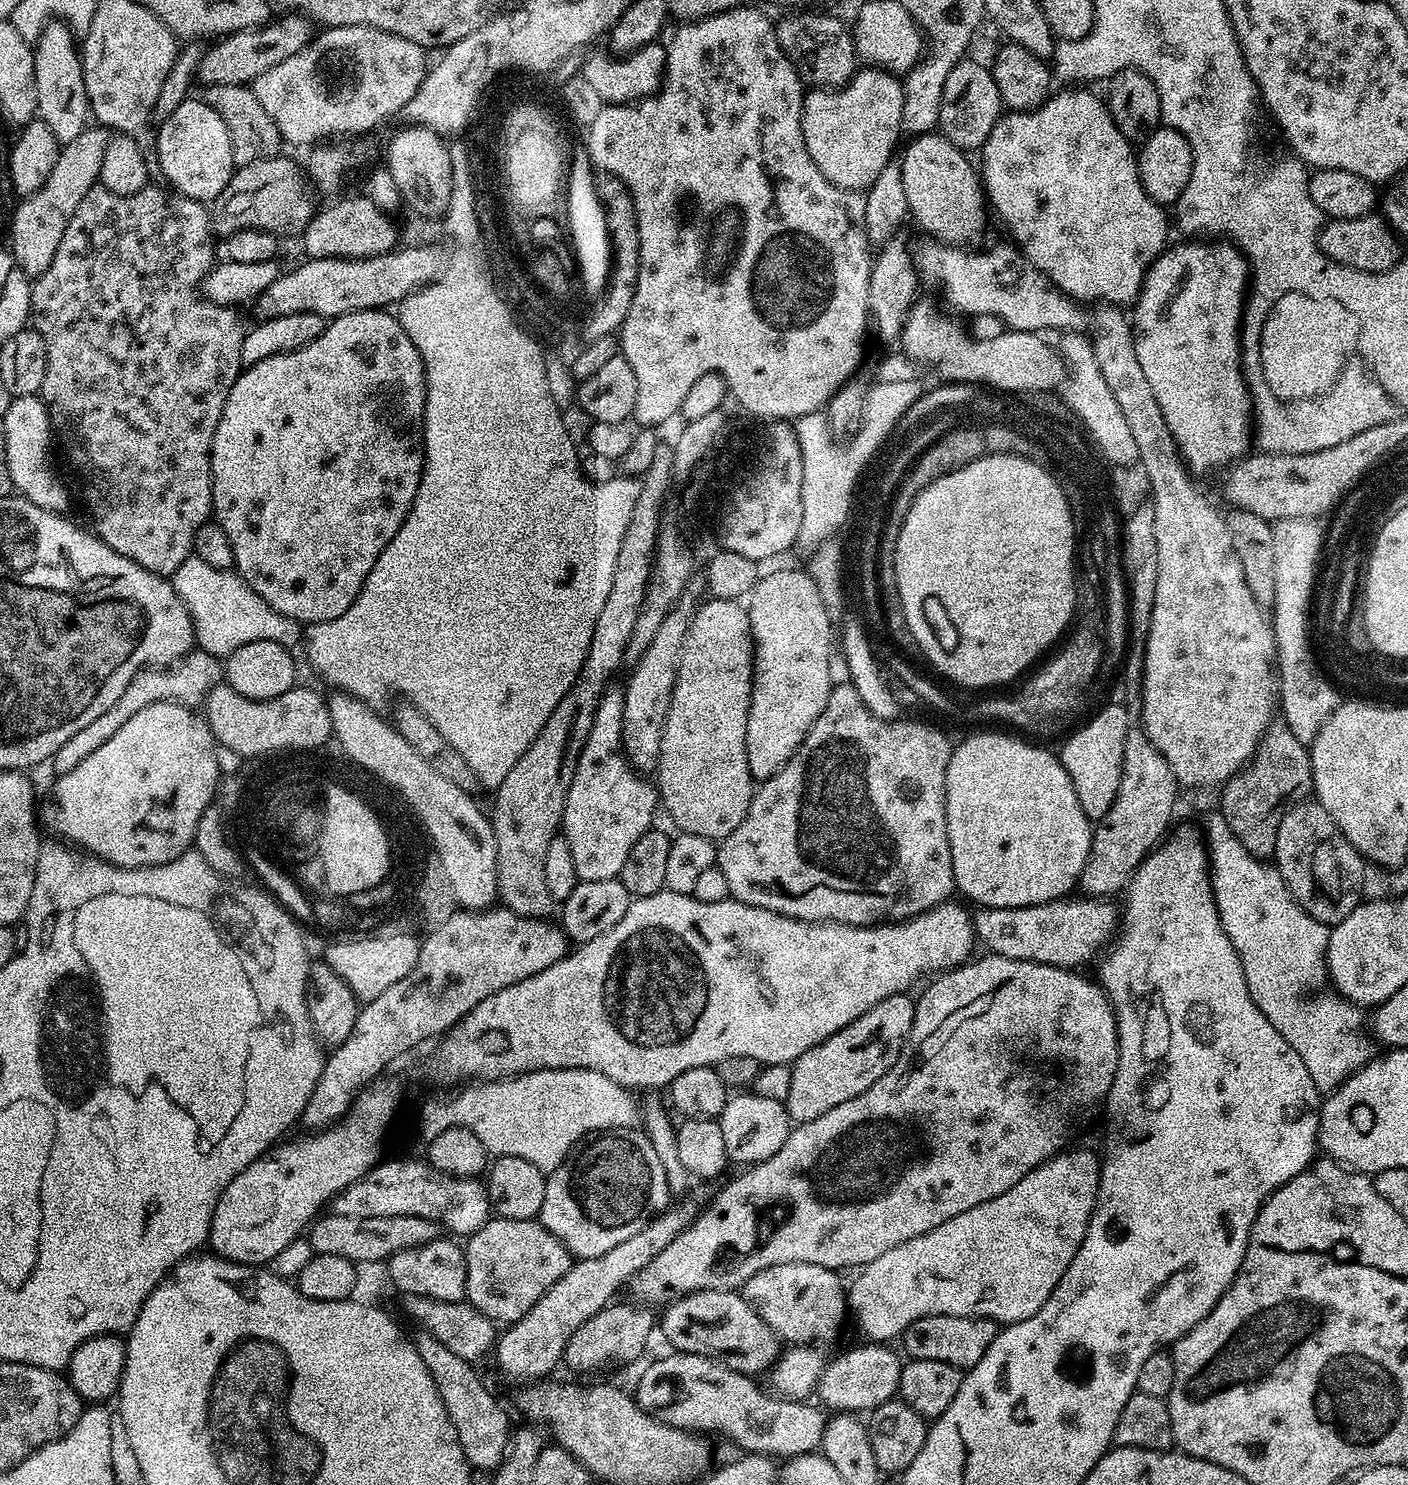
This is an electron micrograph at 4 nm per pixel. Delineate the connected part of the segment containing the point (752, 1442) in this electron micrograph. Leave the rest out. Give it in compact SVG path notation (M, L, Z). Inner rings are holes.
M672 1352L670 1356L664 1356L661 1360L656 1360L644 1373L640 1376L640 1381L636 1384L636 1392L634 1391L634 1399L637 1406L644 1412L650 1413L658 1422L663 1424L669 1424L675 1428L682 1429L684 1431L695 1431L702 1434L708 1434L704 1432L716 1432L726 1436L734 1443L738 1444L741 1451L751 1455L764 1455L771 1456L773 1458L779 1458L782 1460L792 1459L793 1456L804 1456L808 1452L816 1452L820 1448L820 1442L822 1440L822 1434L825 1432L825 1422L827 1415L823 1409L820 1409L817 1405L812 1406L810 1402L789 1400L787 1397L782 1397L771 1391L762 1390L751 1377L743 1375L741 1372L732 1371L724 1364L717 1360L713 1360L712 1357L704 1355L694 1355L689 1352Z

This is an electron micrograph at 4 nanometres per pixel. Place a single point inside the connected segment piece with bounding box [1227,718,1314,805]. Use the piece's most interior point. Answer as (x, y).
(1281, 767)

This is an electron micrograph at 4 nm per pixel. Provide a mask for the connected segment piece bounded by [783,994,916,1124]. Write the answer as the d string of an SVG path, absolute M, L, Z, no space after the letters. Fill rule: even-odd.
M908 994L882 998L878 1006L870 1006L866 1014L854 1018L848 1026L842 1026L830 1038L815 1044L806 1054L792 1061L790 1074L790 1092L784 1101L788 1109L789 1121L805 1124L826 1110L834 1110L841 1102L850 1102L850 1098L858 1098L862 1090L870 1090L904 1049L904 1041L910 1034L910 1026L914 1022L916 1000Z

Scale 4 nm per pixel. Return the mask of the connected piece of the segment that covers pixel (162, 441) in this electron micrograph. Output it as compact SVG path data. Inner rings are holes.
M97 186L90 190L90 194L86 194L86 198L82 198L82 202L78 202L78 210L74 210L74 218L70 218L70 226L66 226L66 234L62 234L62 242L58 242L58 251L54 254L54 262L50 262L50 266L46 266L46 270L35 277L32 287L32 309L30 324L36 329L38 334L42 334L42 342L46 342L46 358L48 365L46 366L46 378L42 378L42 386L39 390L39 397L44 401L48 417L52 423L52 431L64 443L64 452L68 455L68 460L72 464L77 464L80 468L89 468L92 471L92 480L96 484L100 484L100 488L96 488L93 492L88 492L84 496L84 500L88 503L88 512L92 515L91 527L94 529L95 535L99 536L102 542L106 542L106 546L110 546L110 550L114 550L118 554L122 554L126 558L130 558L138 566L142 566L146 570L150 570L155 576L170 578L174 574L174 570L178 570L178 566L182 566L182 562L186 562L186 558L193 555L192 543L194 542L194 534L198 534L198 526L202 526L213 515L212 510L212 443L214 442L214 430L218 430L218 418L222 418L222 410L226 406L226 398L230 394L230 390L234 386L234 382L239 378L242 365L242 342L246 331L246 323L239 316L235 307L226 305L218 305L207 300L201 295L201 284L204 276L213 268L214 259L212 259L212 240L214 233L210 212L207 207L199 200L192 200L188 196L182 196L175 191L167 190L163 192L160 186L149 186L138 190L138 194L114 194L110 189L103 186Z

